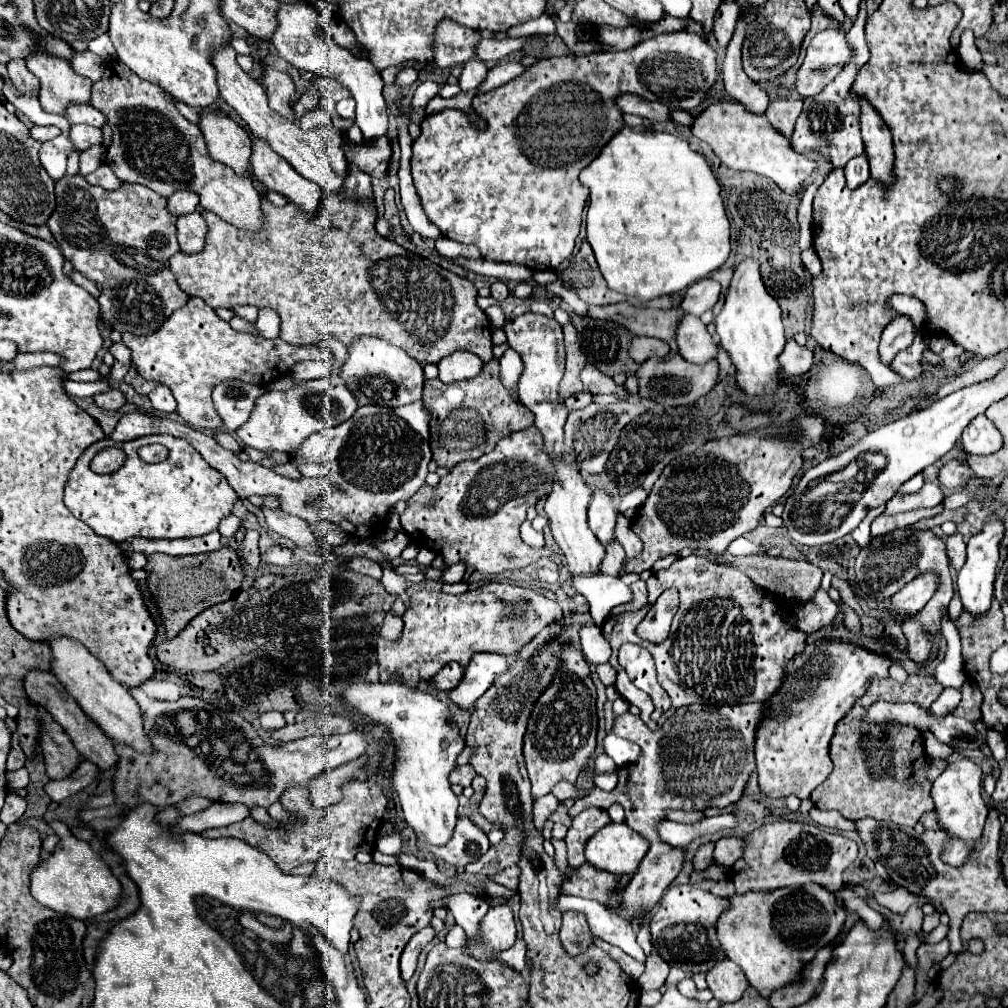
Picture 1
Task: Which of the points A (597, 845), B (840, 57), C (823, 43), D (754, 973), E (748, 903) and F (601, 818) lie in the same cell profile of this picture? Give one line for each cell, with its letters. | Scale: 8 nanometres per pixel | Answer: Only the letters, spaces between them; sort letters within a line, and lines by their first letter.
A
B C
D E
F

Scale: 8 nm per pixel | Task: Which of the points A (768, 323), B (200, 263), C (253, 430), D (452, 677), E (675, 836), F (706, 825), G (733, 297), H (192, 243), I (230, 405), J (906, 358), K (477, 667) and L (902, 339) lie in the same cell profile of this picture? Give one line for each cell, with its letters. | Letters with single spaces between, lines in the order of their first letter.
A G
B
C
D
E F
H
I
J
K
L

